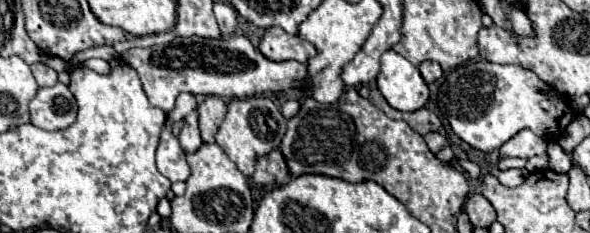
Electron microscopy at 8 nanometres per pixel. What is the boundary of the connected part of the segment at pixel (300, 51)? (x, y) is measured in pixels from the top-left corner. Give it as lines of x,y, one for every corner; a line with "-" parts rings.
279,27
265,29
257,49
263,53
263,57
267,57
271,61
295,59
295,61
303,63
303,61
307,61
307,57
315,55
315,47
309,41
303,41
301,37
289,35

